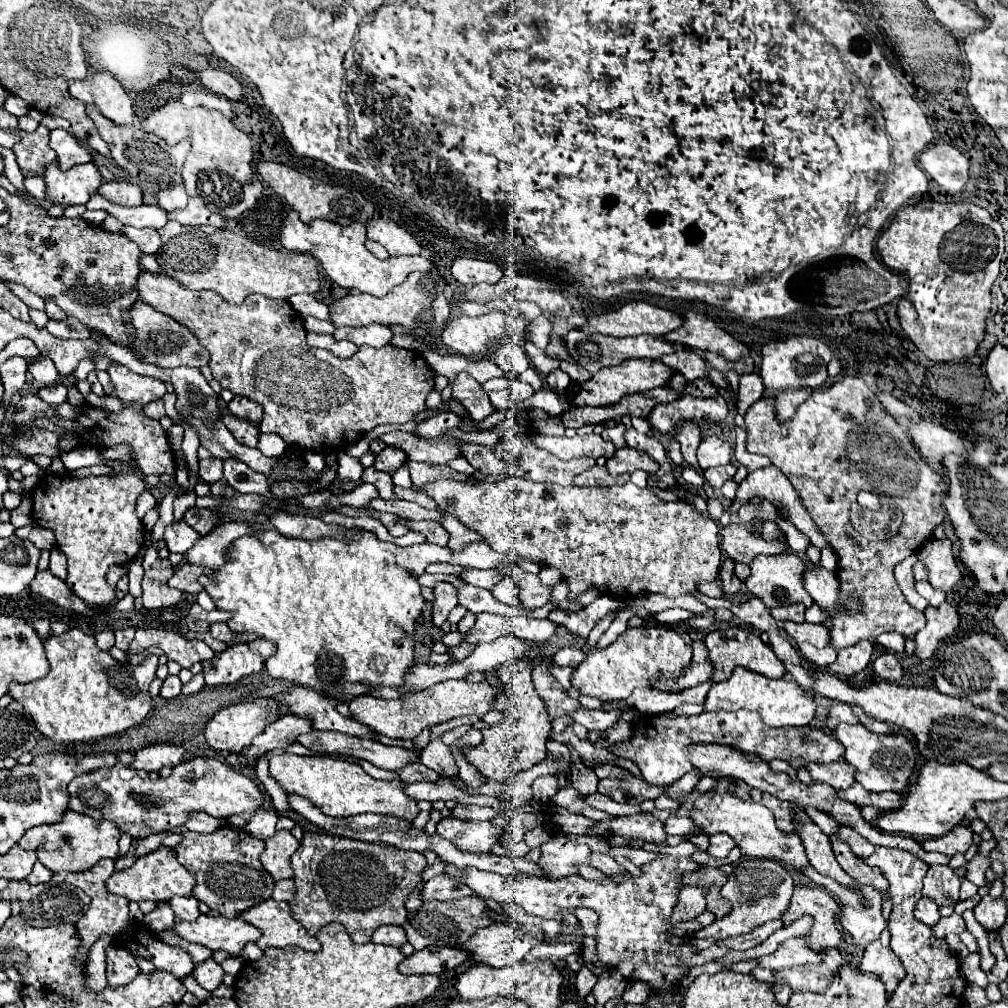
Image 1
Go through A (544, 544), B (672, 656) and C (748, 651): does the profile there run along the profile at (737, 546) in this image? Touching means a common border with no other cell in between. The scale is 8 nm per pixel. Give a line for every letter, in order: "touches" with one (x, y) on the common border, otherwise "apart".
A: touches (720, 538)
B: apart
C: apart

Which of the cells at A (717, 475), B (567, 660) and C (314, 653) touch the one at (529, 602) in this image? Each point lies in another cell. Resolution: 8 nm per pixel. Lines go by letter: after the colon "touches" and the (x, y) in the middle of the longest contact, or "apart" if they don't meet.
A: apart
B: apart
C: touches (503, 562)

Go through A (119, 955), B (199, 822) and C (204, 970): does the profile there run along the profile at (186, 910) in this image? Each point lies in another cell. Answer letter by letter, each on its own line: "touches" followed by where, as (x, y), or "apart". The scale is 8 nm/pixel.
A: apart
B: apart
C: apart

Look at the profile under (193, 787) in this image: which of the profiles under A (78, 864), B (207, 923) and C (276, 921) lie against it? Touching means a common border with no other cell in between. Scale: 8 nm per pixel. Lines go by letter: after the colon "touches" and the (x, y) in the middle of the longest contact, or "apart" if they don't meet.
A: touches (98, 820)
B: apart
C: apart

